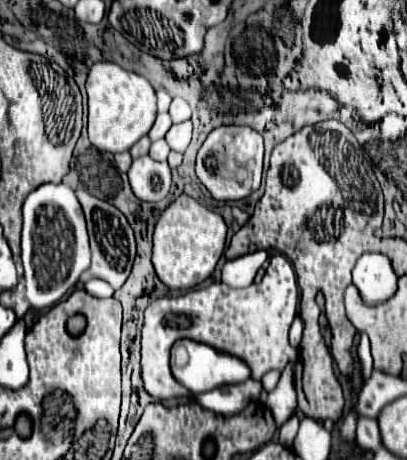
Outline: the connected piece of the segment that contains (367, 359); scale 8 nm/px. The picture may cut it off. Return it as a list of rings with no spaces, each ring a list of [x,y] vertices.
[[[360,333],[360,343],[358,343],[358,361],[360,361],[360,373],[362,373],[362,381],[366,381],[370,377],[373,370],[373,358],[371,355],[370,341],[366,333]]]

